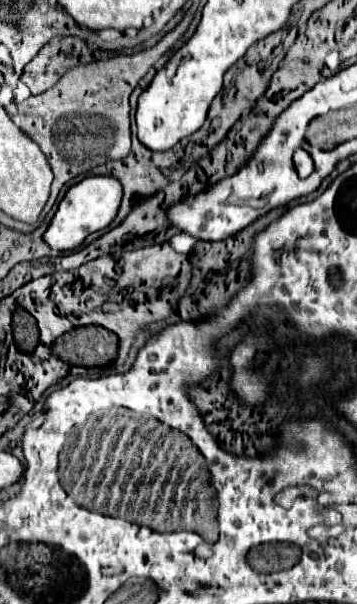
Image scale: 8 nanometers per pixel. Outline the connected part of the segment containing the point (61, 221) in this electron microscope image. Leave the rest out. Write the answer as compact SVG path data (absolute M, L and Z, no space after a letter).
M108 176L84 178L82 182L74 184L62 198L48 230L44 232L44 242L58 252L66 252L80 246L88 234L106 228L114 220L120 200L122 200L122 186L116 178L108 178Z

